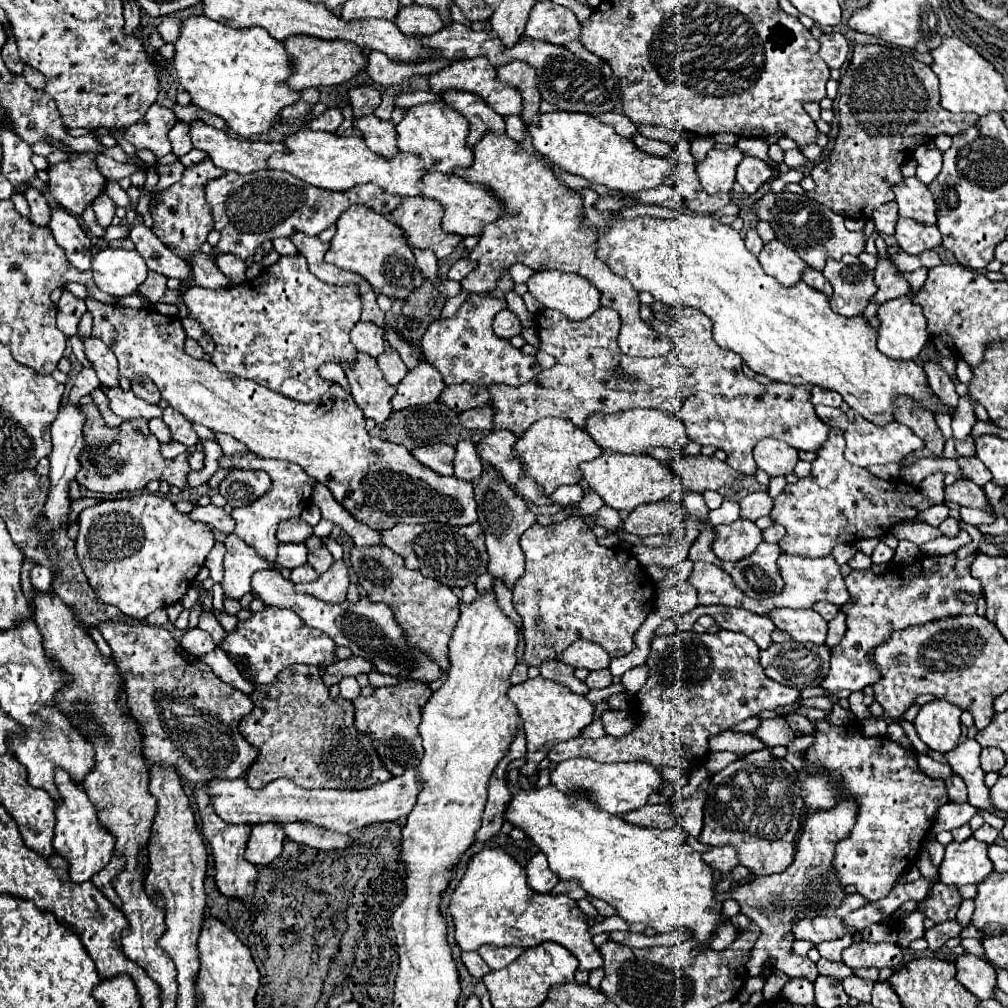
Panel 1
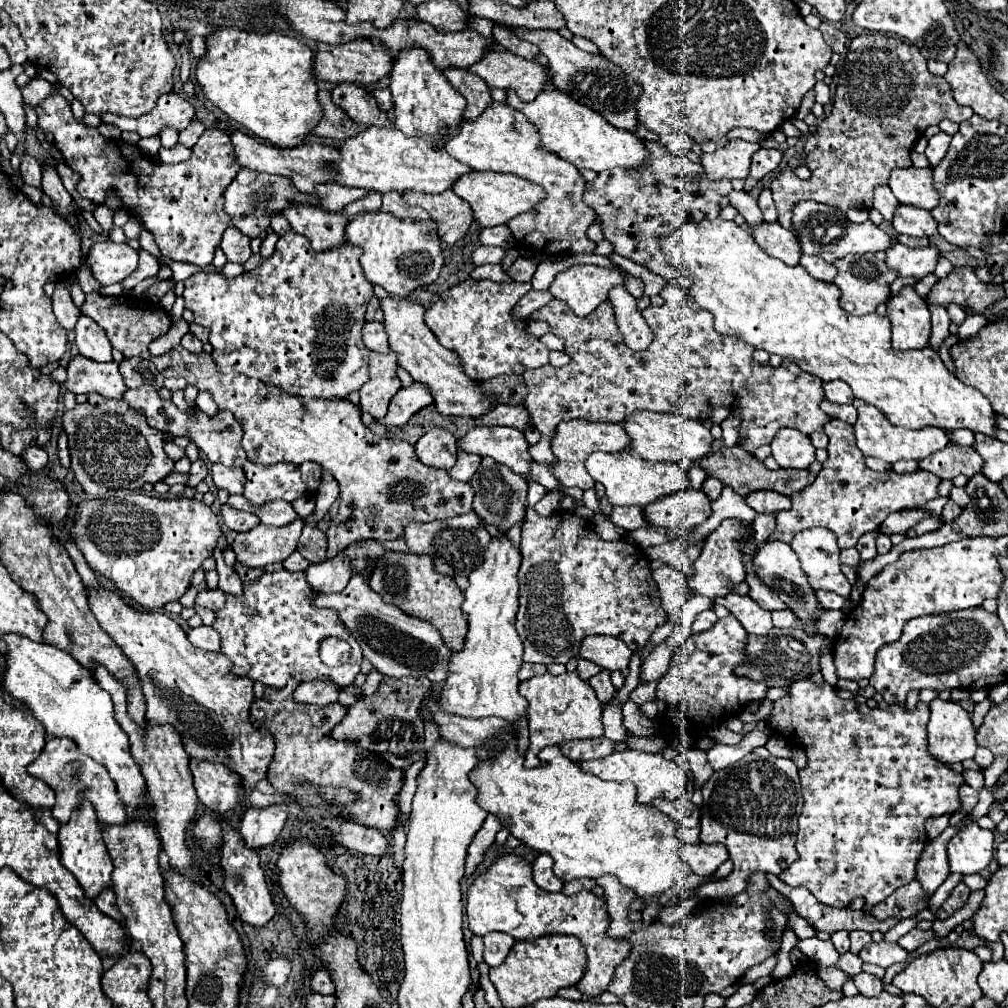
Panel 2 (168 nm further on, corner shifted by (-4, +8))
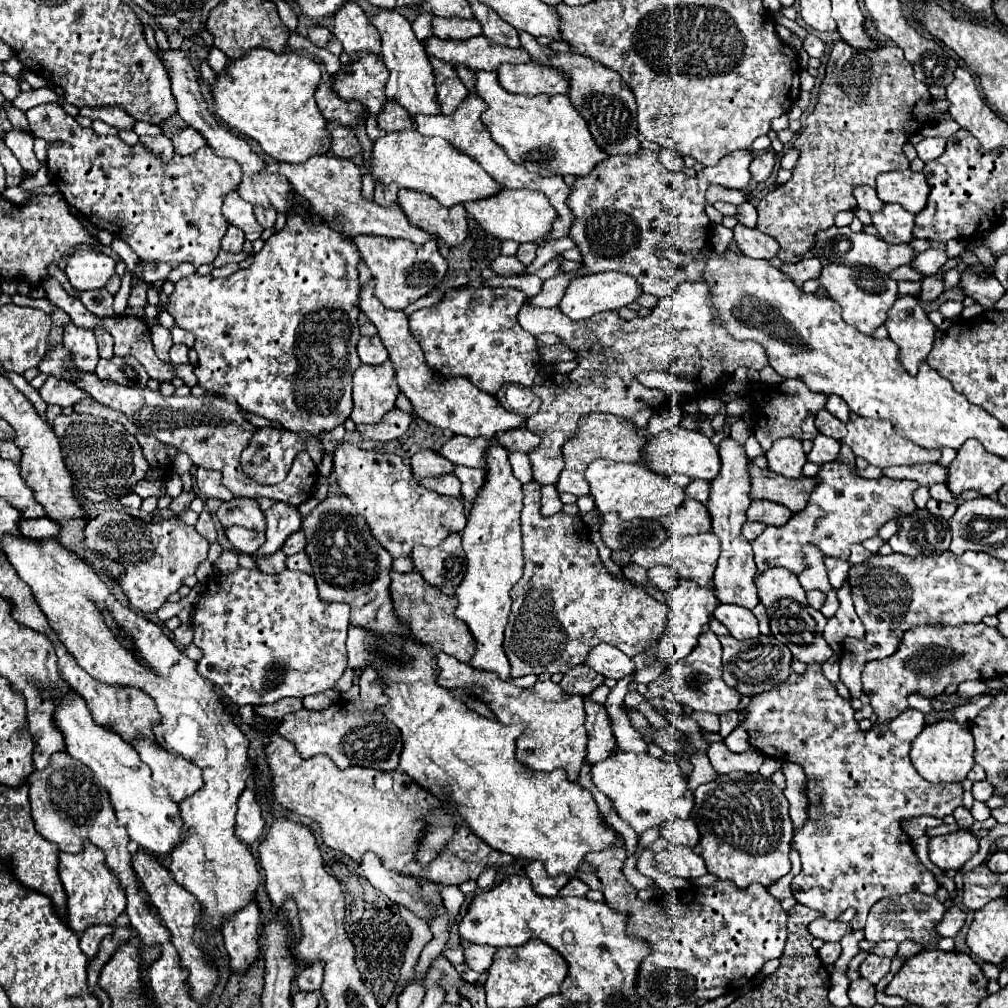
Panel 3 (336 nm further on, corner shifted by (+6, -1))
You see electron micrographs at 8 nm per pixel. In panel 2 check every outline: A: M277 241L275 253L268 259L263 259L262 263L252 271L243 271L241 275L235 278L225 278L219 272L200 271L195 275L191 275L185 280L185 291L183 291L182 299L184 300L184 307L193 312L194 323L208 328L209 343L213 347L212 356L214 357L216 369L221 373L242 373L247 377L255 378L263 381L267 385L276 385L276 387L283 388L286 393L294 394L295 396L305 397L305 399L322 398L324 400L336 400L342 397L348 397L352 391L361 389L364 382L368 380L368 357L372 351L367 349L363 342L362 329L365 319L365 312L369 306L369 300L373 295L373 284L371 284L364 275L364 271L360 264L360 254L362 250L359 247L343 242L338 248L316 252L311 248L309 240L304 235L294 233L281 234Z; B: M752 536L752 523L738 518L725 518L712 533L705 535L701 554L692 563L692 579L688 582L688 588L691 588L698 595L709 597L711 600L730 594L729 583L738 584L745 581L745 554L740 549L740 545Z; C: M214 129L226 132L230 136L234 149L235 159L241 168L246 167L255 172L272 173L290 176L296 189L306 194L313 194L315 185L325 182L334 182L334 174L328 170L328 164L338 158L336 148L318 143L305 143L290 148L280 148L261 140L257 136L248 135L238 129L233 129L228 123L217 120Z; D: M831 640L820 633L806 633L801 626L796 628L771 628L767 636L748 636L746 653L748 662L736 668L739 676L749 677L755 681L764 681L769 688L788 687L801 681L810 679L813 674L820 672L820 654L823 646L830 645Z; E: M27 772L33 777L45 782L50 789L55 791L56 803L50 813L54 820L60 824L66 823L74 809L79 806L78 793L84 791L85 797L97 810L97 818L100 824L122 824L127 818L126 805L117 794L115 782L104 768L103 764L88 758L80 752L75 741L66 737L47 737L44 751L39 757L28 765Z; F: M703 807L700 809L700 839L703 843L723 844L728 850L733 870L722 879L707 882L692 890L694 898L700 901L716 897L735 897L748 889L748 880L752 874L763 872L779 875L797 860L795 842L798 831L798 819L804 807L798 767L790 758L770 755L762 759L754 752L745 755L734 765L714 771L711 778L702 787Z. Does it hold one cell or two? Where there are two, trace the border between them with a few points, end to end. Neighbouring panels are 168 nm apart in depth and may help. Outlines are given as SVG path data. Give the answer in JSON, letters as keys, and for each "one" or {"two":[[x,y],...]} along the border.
{"A":"one","B":"one","C":"one","D":"one","E":"one","F":"one"}

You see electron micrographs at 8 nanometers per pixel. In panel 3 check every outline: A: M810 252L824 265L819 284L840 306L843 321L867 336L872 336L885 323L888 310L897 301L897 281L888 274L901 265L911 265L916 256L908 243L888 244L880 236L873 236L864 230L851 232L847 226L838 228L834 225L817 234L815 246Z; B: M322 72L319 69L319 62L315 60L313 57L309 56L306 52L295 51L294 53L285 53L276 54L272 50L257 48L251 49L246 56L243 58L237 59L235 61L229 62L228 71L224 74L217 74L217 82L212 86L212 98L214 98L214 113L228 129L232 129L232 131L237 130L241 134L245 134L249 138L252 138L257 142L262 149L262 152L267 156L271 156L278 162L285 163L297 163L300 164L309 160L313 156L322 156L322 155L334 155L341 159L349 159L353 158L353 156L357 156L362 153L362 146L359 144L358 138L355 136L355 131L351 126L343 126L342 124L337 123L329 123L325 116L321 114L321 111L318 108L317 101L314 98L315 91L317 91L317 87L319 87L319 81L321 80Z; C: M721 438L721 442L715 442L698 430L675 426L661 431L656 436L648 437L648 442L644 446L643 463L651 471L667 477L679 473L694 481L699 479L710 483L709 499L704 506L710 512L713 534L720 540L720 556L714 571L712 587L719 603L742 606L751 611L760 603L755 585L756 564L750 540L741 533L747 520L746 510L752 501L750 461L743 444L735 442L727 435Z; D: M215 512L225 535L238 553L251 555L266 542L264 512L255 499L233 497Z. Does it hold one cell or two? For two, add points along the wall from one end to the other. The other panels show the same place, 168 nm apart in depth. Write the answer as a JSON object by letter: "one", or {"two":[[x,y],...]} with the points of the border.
{"A":{"two":[[824,265],[841,262],[845,264],[865,264],[876,267],[881,272],[887,274]]},"B":{"two":[[329,123],[326,127],[331,136],[331,153]]},"C":{"two":[[717,442],[720,469],[710,483]]},"D":{"two":[[225,529],[229,525],[241,525],[257,531],[265,531]]}}

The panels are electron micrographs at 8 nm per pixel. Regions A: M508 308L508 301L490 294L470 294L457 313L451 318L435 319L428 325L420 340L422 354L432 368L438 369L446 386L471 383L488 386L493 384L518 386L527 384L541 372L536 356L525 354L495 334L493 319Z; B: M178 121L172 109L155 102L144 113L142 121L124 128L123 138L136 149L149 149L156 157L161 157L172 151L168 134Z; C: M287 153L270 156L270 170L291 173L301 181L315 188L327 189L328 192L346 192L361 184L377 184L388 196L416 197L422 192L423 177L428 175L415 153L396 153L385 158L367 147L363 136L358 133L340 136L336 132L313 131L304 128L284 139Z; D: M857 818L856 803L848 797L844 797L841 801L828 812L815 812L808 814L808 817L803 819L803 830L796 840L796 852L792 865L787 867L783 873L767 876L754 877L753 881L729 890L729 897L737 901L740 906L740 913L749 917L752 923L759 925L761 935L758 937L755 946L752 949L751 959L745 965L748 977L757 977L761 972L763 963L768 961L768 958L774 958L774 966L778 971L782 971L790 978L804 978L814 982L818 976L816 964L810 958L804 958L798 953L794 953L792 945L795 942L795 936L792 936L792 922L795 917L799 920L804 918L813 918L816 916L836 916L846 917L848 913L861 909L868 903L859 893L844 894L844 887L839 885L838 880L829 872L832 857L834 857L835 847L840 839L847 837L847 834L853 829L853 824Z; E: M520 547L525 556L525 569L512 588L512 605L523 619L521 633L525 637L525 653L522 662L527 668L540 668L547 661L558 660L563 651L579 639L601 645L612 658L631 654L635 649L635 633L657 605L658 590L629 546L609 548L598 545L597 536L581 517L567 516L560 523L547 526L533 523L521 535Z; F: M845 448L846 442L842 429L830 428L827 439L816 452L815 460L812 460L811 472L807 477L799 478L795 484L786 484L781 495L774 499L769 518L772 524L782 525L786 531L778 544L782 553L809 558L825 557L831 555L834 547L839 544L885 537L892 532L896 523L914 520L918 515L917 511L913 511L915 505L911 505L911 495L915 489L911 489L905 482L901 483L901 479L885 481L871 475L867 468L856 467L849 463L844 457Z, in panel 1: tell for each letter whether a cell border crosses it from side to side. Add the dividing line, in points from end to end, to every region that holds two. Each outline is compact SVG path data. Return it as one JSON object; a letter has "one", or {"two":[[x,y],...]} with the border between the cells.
{"A":"one","B":"one","C":"one","D":"one","E":"one","F":"one"}

